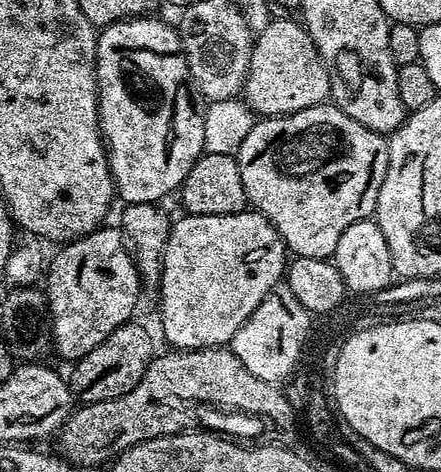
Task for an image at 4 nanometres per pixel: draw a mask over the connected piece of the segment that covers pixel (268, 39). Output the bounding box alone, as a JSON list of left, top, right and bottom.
[241,19,331,118]

